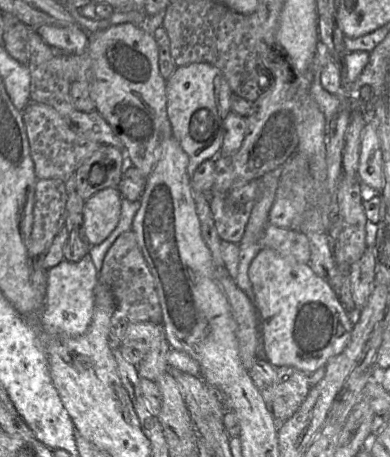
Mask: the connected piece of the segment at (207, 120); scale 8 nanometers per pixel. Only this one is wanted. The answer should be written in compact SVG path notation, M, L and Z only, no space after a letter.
M197 62L176 67L166 80L166 95L166 111L172 127L172 136L188 156L187 173L191 179L202 162L215 159L220 153L223 123L231 111L232 90L217 67Z

